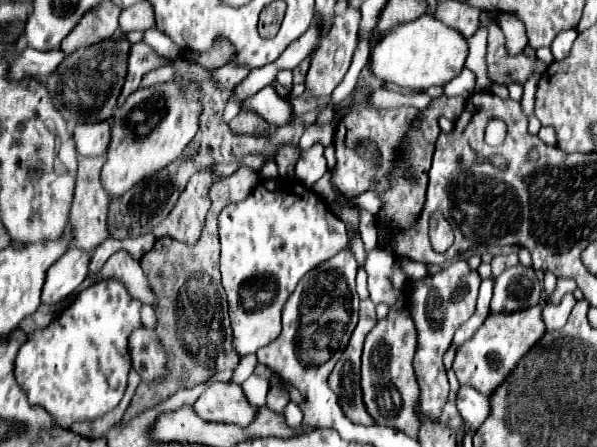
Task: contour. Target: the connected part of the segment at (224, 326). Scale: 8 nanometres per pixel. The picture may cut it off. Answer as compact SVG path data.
M239 167L233 175L215 181L213 187L209 189L213 205L209 209L201 239L193 247L187 247L181 241L161 237L155 241L153 249L143 255L141 267L145 271L145 277L149 279L151 291L157 297L153 305L157 317L155 331L159 331L159 339L167 353L169 379L165 379L167 393L139 393L137 389L119 425L129 423L139 413L167 401L173 395L171 391L177 391L181 387L193 387L197 383L207 381L217 371L227 371L227 369L233 371L237 367L239 355L233 353L231 347L231 323L229 323L225 289L221 287L221 273L219 273L221 243L217 231L217 215L221 213L221 207L245 199L257 183L259 175L249 167Z

